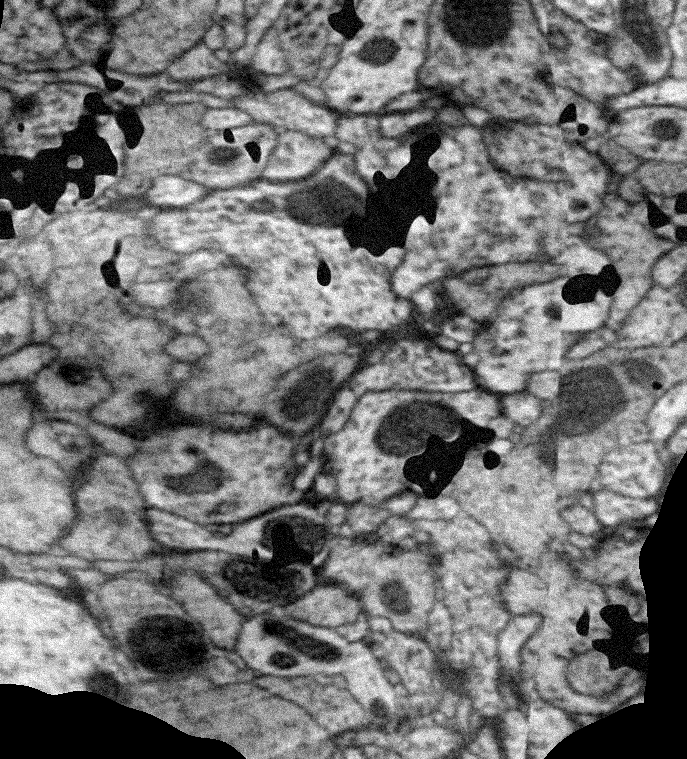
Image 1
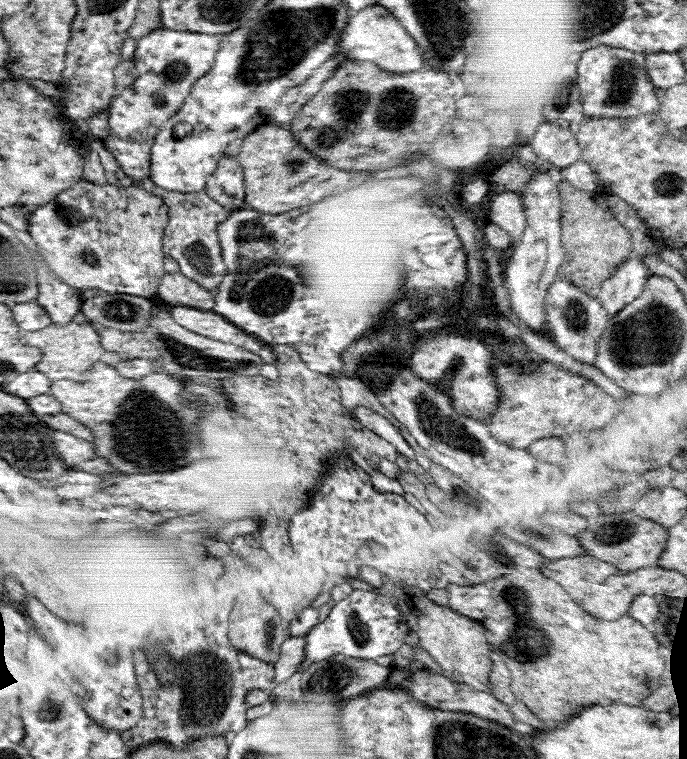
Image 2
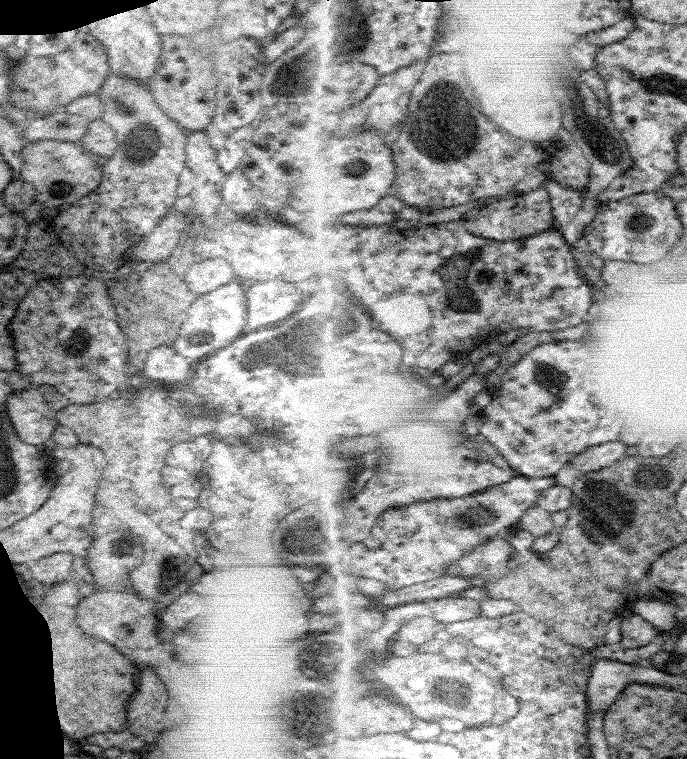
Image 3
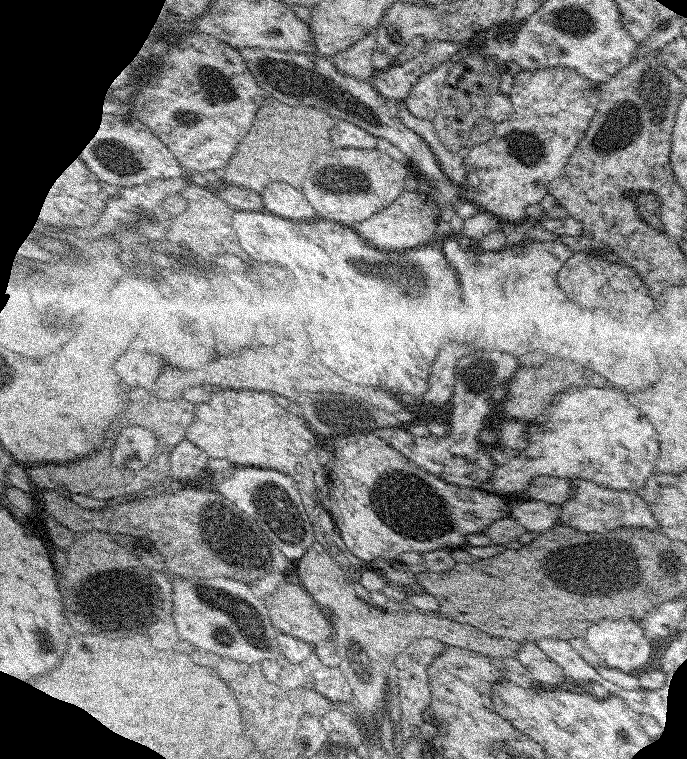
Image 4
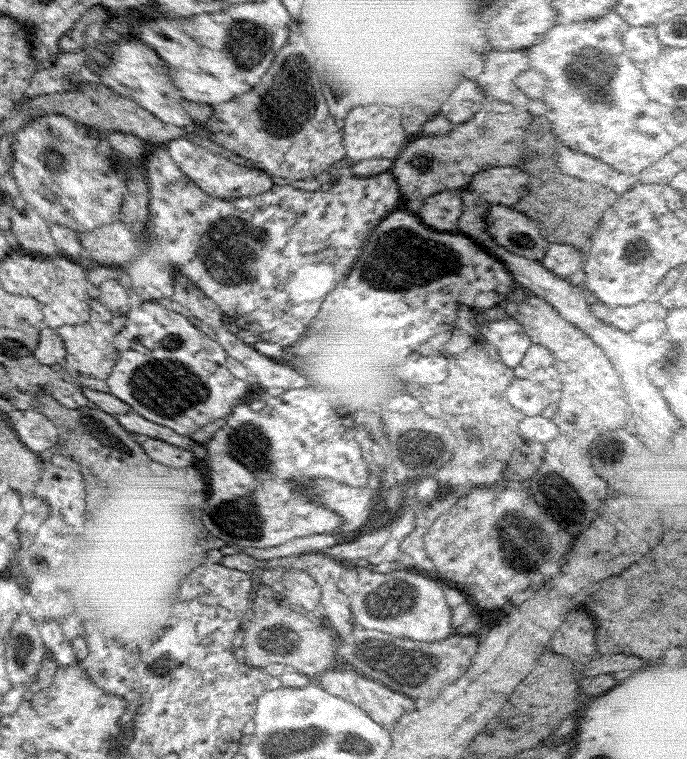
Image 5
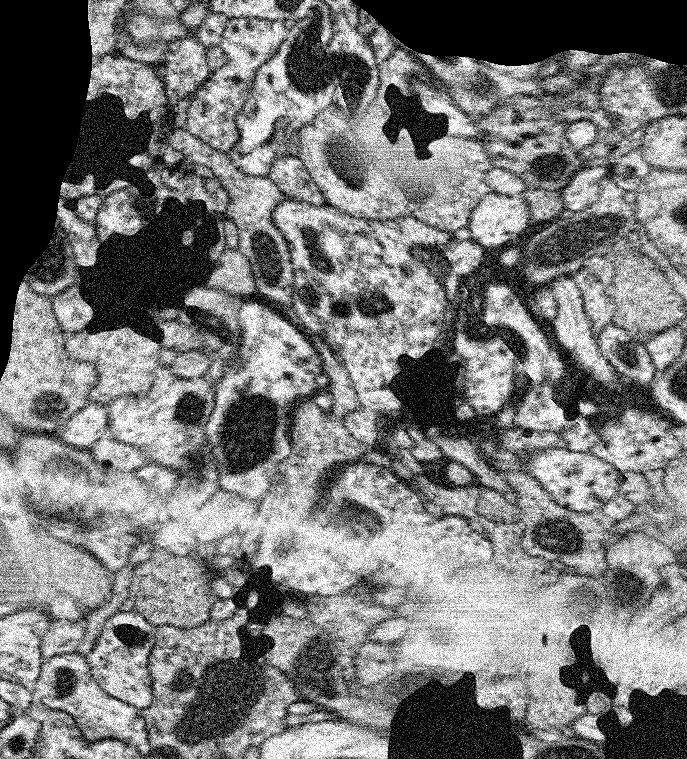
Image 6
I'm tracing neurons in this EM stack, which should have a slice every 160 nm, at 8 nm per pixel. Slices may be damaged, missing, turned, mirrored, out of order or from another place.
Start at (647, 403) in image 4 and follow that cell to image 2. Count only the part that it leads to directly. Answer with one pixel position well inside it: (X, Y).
(132, 406)

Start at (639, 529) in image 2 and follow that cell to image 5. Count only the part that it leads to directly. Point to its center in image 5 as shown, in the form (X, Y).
(619, 457)

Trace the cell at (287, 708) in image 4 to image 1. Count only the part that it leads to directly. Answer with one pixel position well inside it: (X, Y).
(343, 712)

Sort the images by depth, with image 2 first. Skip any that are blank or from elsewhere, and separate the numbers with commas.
2, 6, 5, 3, 1, 4

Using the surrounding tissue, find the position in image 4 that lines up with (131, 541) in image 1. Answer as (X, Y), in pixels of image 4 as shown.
(136, 480)

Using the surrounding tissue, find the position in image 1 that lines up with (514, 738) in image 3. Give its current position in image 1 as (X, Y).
(435, 642)

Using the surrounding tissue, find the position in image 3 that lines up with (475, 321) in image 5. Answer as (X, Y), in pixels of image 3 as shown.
(242, 415)

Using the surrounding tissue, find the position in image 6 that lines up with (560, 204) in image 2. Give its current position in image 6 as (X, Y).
(612, 262)

